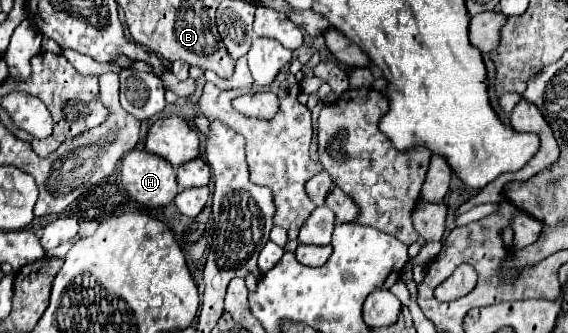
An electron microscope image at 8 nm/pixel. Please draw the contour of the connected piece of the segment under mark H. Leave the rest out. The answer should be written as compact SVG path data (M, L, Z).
M131 150L121 162L123 188L143 206L159 208L179 194L175 168L147 150Z

